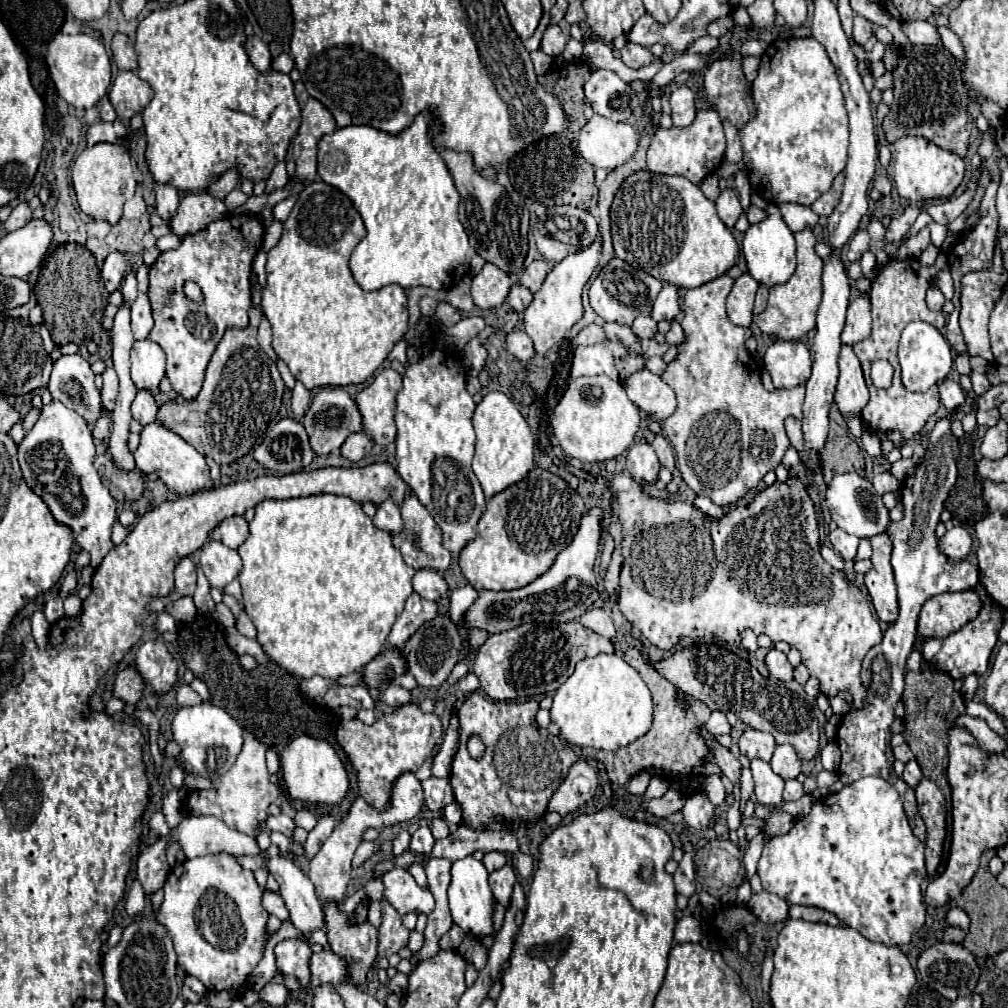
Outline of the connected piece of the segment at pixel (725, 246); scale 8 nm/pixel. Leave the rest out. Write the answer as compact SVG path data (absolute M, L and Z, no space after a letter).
M651 171L633 173L621 183L619 191L615 193L609 215L611 215L611 237L617 257L633 267L637 267L639 261L639 267L645 273L651 273L655 279L673 283L683 289L693 289L713 281L715 277L727 273L739 257L739 245L733 233L717 217L715 205L703 195L699 185L679 175L659 175Z

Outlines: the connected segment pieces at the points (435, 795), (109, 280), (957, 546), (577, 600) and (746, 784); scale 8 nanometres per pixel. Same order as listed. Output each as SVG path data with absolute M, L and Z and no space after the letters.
M429 777L421 785L423 785L423 807L427 811L435 813L435 811L441 811L445 805L455 803L455 795L449 779Z
M111 253L105 259L101 275L103 275L105 287L107 287L109 293L113 293L115 289L119 289L123 285L127 269L129 269L129 261L127 261L127 257L123 253Z
M953 527L939 539L937 545L939 545L939 551L943 555L947 555L949 559L961 561L961 559L965 559L969 555L973 539L963 527Z
M593 507L579 525L577 535L573 537L573 541L557 555L555 563L551 565L551 569L541 575L539 579L535 579L533 583L515 589L515 591L481 591L479 597L473 601L473 605L467 609L465 617L463 617L463 625L471 627L471 629L483 629L489 635L495 633L505 633L507 629L515 629L519 625L525 623L565 623L565 621L573 621L579 619L589 607L593 607L593 603L599 599L599 591L597 591L597 579L593 577L593 565L595 565L595 557L599 553L599 541L601 541L601 509Z
M747 767L741 769L741 799L740 799L740 812L743 819L743 810L749 799L749 795L753 793L753 779L751 779L751 771Z

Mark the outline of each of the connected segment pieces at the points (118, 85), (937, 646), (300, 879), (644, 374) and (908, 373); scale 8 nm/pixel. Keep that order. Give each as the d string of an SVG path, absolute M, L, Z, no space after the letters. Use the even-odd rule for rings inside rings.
M119 71L109 91L111 105L115 107L117 117L121 121L127 121L135 113L143 111L145 105L151 101L151 97L153 97L151 87L143 79L139 79L133 71Z
M985 603L979 611L979 617L975 621L969 621L959 631L951 633L945 639L925 639L923 655L929 663L933 663L937 669L949 673L953 679L965 679L967 675L983 675L989 667L989 657L993 653L993 647L997 643L997 633L1003 625L1005 609L1001 609L997 603Z
M283 855L265 857L265 869L277 879L293 925L305 935L313 929L321 929L323 909L311 879L289 857Z
M647 369L627 377L625 391L641 411L653 415L659 421L667 419L677 407L673 389L659 375L653 375Z
M913 321L909 323L899 339L899 363L901 363L901 375L903 385L909 391L927 391L929 387L941 383L953 365L951 345L941 335L939 329L935 329L931 323L925 321Z

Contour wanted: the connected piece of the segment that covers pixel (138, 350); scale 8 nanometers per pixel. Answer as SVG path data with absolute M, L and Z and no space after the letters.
M147 339L135 341L131 347L131 379L137 391L155 389L163 375L165 375L163 349Z

